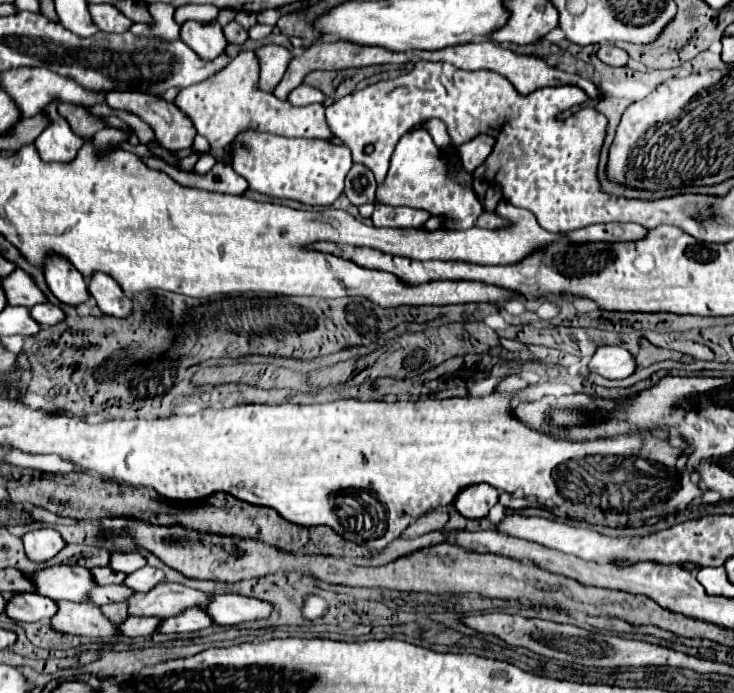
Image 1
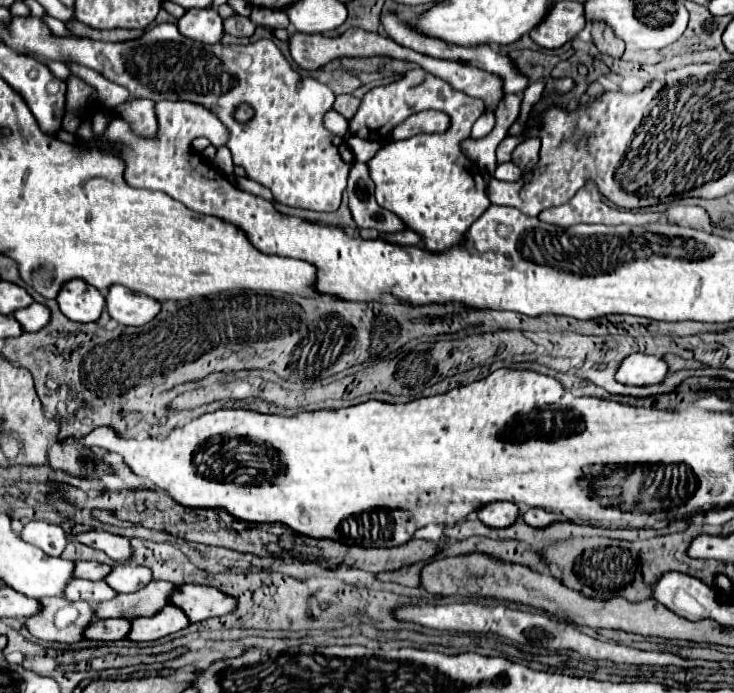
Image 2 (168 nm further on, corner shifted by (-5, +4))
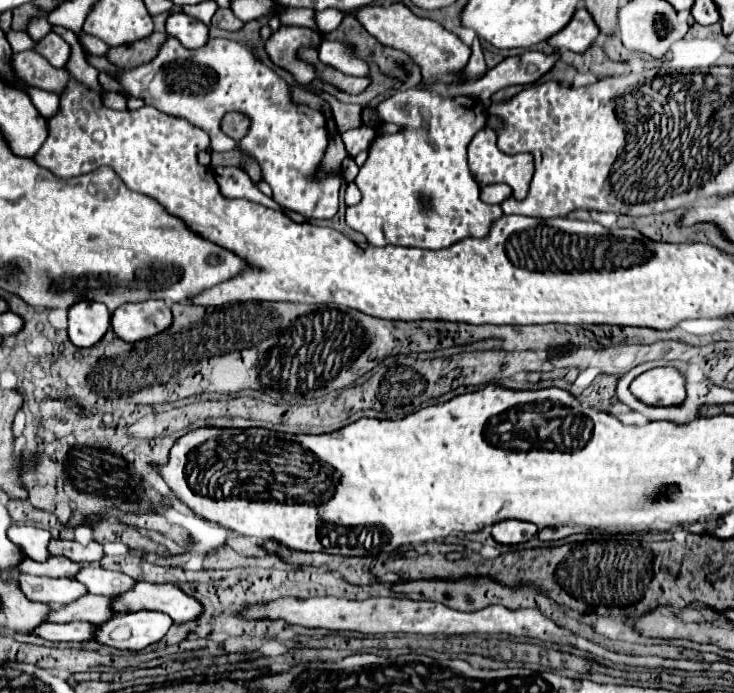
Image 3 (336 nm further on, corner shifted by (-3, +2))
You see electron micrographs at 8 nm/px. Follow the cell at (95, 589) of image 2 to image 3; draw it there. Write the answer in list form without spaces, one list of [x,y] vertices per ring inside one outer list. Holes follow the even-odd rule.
[[[21,574],[19,590],[33,602],[43,602],[49,606],[63,606],[81,598],[87,590],[81,582],[73,578],[47,578]]]

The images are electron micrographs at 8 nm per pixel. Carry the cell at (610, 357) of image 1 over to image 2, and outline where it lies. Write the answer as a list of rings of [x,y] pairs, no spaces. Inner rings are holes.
[[[629,354],[619,362],[615,380],[629,386],[647,386],[657,384],[667,376],[667,364],[663,358],[649,356],[649,354]]]

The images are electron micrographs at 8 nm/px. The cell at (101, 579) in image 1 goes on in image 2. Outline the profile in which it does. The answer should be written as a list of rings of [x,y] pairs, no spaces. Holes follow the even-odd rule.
[[[75,562],[75,578],[103,580],[111,572],[111,566],[101,562]]]

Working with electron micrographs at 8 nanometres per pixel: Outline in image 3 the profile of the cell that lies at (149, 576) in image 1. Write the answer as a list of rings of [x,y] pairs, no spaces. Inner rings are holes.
[[[85,564],[81,572],[75,576],[77,582],[87,586],[89,594],[99,594],[99,596],[117,596],[121,592],[127,592],[133,588],[133,578],[129,578],[123,572],[111,572],[105,568],[93,568]]]

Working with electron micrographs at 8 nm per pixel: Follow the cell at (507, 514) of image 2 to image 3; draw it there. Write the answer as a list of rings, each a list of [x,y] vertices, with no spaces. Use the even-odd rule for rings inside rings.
[[[505,520],[493,526],[493,538],[499,544],[507,544],[507,546],[529,542],[533,536],[537,536],[537,532],[539,528],[535,524],[521,522],[521,520]]]

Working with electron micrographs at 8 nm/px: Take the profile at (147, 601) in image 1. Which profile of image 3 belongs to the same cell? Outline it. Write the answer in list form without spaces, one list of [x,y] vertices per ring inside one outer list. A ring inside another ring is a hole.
[[[85,594],[85,596],[81,596],[81,600],[75,600],[73,604],[53,608],[47,618],[49,618],[49,622],[103,624],[105,620],[109,620],[113,616],[115,616],[115,612],[111,610],[111,598],[109,596]]]

